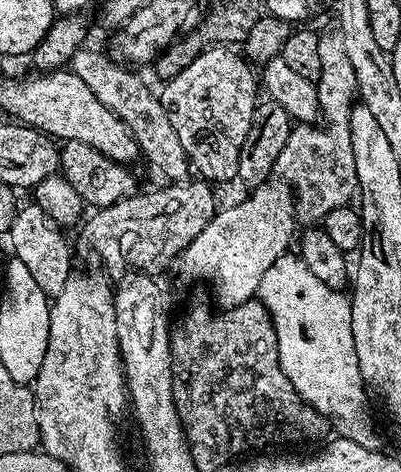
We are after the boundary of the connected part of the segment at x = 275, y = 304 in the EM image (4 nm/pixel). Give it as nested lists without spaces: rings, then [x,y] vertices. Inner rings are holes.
[[[283,253],[268,267],[256,294],[273,319],[281,369],[306,402],[338,423],[341,436],[368,450],[379,450],[383,445],[372,427],[368,409],[370,395],[356,358],[349,296],[328,288],[299,254],[292,254]]]

